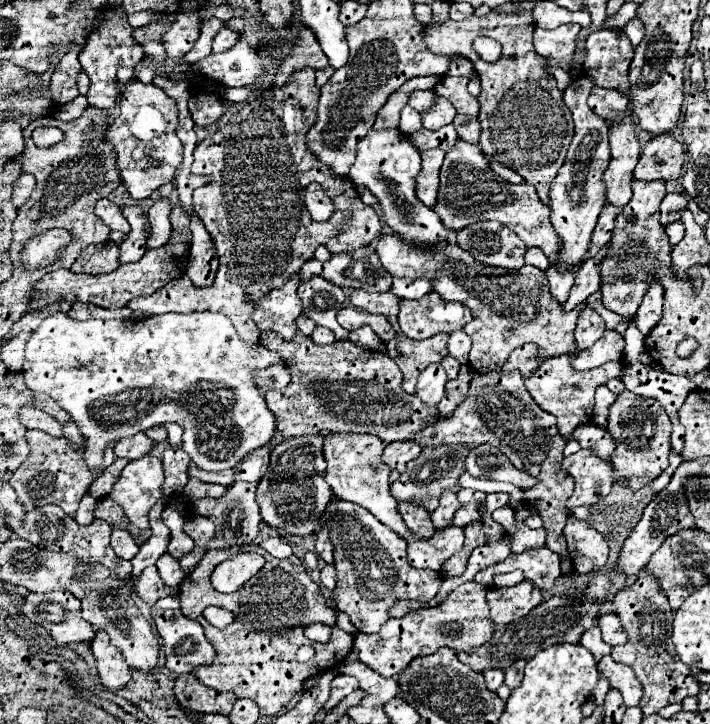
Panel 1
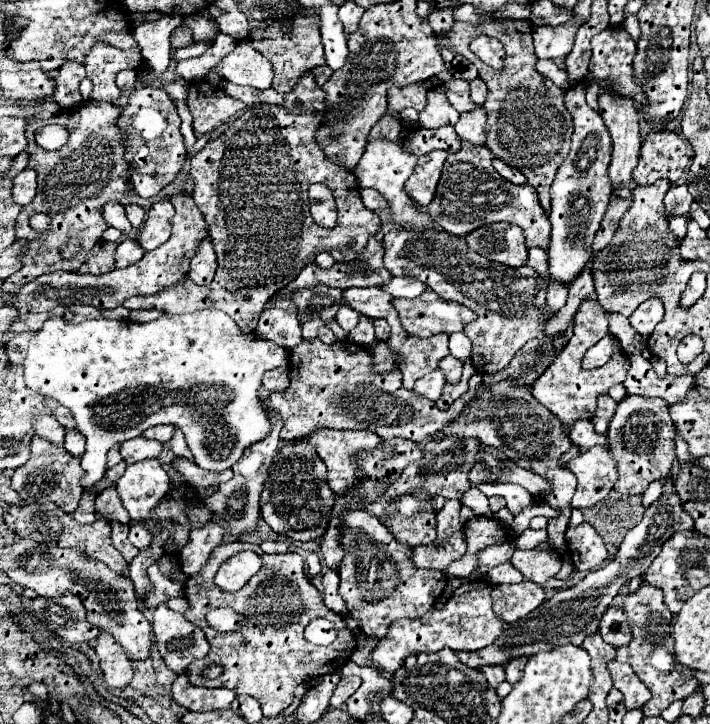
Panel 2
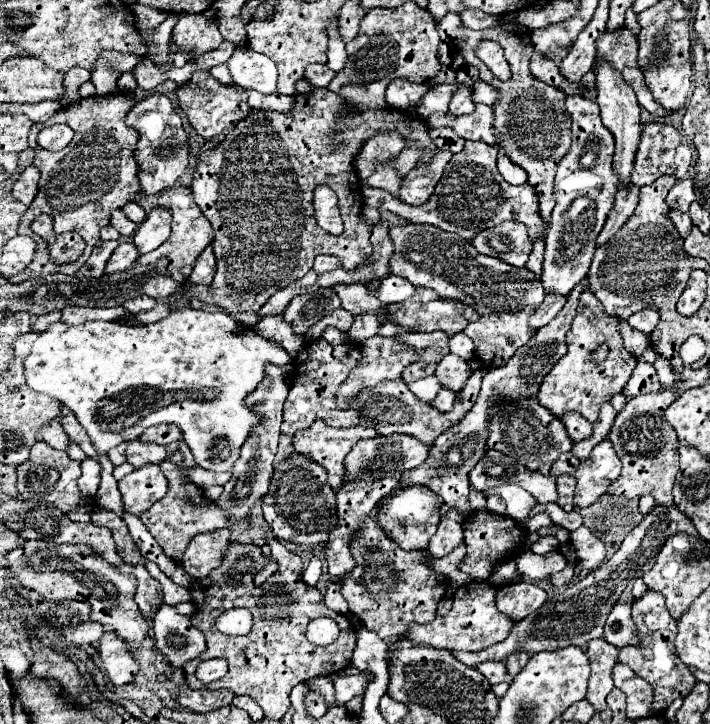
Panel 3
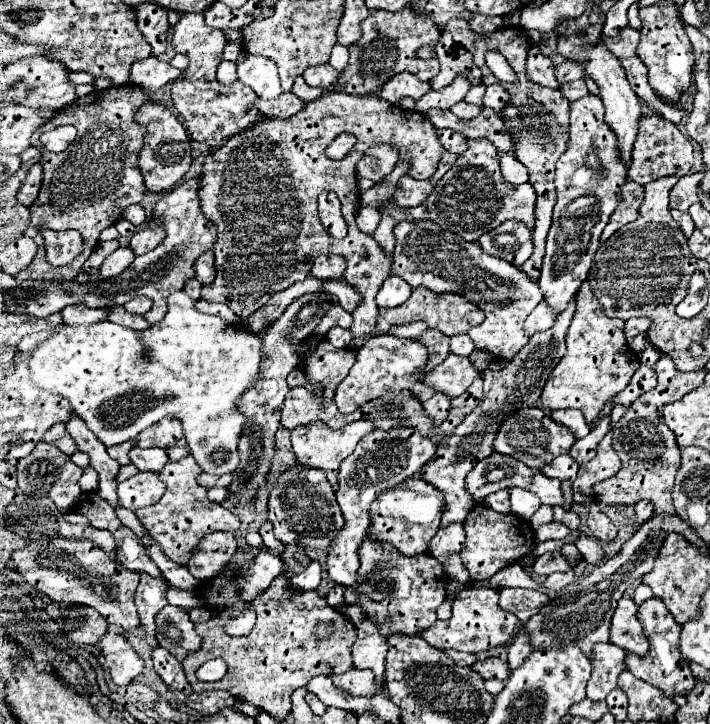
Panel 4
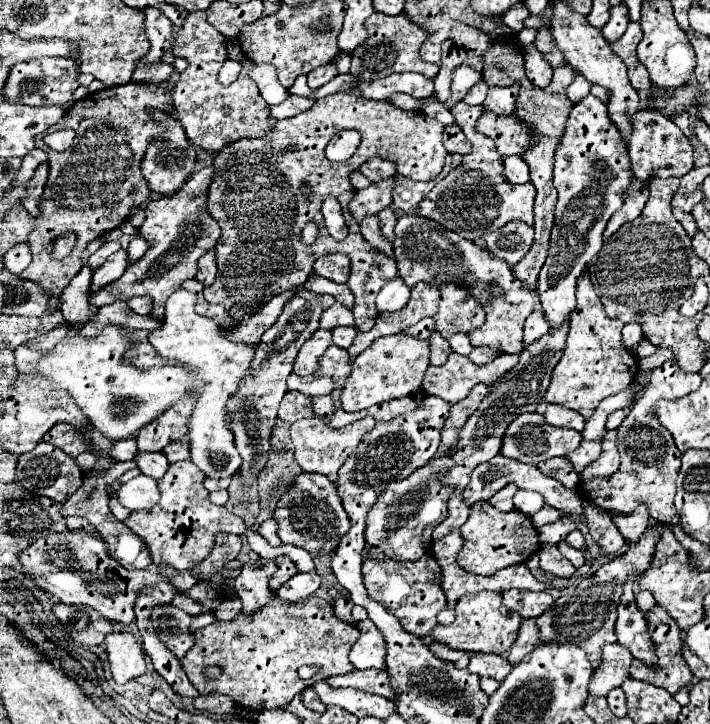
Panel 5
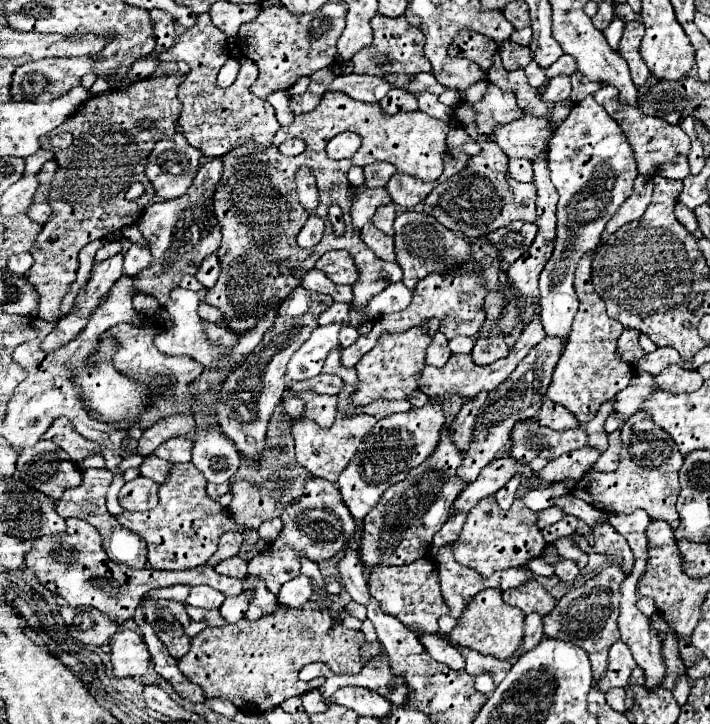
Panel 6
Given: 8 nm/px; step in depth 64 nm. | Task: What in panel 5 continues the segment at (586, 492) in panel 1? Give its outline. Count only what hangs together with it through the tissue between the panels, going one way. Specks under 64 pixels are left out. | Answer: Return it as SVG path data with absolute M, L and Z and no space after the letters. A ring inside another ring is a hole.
M616 430L606 432L602 440L602 454L598 460L594 460L582 474L580 480L588 480L592 476L610 476L618 470L620 456L618 456L618 446L616 446Z

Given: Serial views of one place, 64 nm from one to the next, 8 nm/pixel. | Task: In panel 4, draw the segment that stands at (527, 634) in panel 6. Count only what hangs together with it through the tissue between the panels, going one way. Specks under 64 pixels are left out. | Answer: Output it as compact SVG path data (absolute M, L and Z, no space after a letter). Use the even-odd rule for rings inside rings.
M520 626L518 632L516 632L514 642L508 646L508 666L510 666L510 670L518 668L518 666L526 660L526 656L528 656L530 652L532 652L532 646L530 646L530 634L524 632L524 628Z

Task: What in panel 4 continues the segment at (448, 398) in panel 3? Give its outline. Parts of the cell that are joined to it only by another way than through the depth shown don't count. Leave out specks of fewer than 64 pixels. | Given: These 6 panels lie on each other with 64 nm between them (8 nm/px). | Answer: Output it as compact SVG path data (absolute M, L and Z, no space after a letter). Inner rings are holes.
M434 394L430 400L426 400L424 404L422 404L422 408L424 408L424 414L432 420L432 424L440 424L440 422L444 422L444 418L448 416L448 410L450 410L450 400L448 400L448 396L444 396L444 394Z

